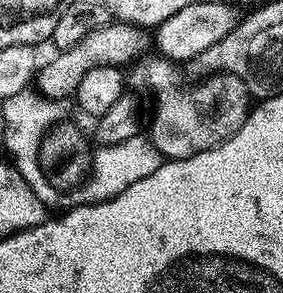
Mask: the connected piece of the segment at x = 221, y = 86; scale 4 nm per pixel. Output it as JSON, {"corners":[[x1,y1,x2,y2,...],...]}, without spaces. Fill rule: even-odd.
{"corners":[[150,55,143,58,142,81,156,97,156,111,148,137,163,158,189,158,212,150,236,134,252,110,252,96,236,75,217,73,201,80,194,89,182,89,177,66,168,58]]}

